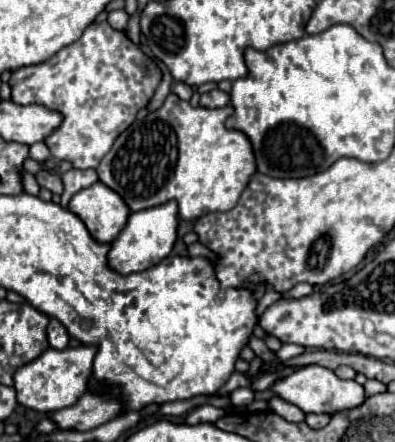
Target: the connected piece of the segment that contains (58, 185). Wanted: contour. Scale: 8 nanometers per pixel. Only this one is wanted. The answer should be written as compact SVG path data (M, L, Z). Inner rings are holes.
M40 171L40 173L36 175L36 179L38 179L40 187L46 187L46 189L50 189L52 193L62 195L62 191L64 191L64 183L62 183L60 175L56 175L56 173L48 173L48 171Z

